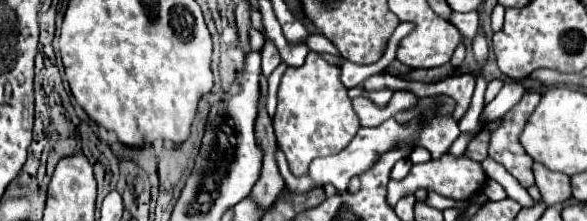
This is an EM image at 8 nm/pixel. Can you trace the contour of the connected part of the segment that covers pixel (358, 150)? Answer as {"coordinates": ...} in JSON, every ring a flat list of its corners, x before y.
{"coordinates":[[452,113,448,115,432,115,432,117,416,117,408,123,398,123,394,117,384,121,382,125,378,127,362,127,356,137,352,139,352,143,338,155,334,157,322,157,322,159,316,159,312,161,310,165,310,171,308,175,302,175,301,177,294,177,294,175,287,174,289,166,284,153,278,148,276,152,276,162,281,175,284,177,286,191,289,191,292,195,303,194,314,187,324,187,326,183,332,183,340,193,348,187,348,181,350,177,354,175,362,175,366,169,370,169,378,157,382,157,382,153,390,151,390,149,396,149,396,147,424,147,432,153,434,159,442,157,446,153,446,149,450,149,450,145,454,143,454,139,460,135,460,127,458,127,458,121,454,119]]}

